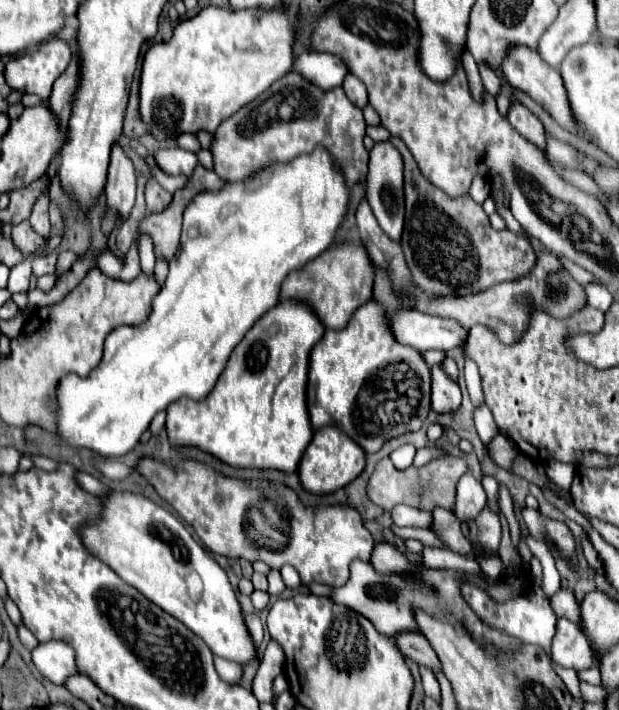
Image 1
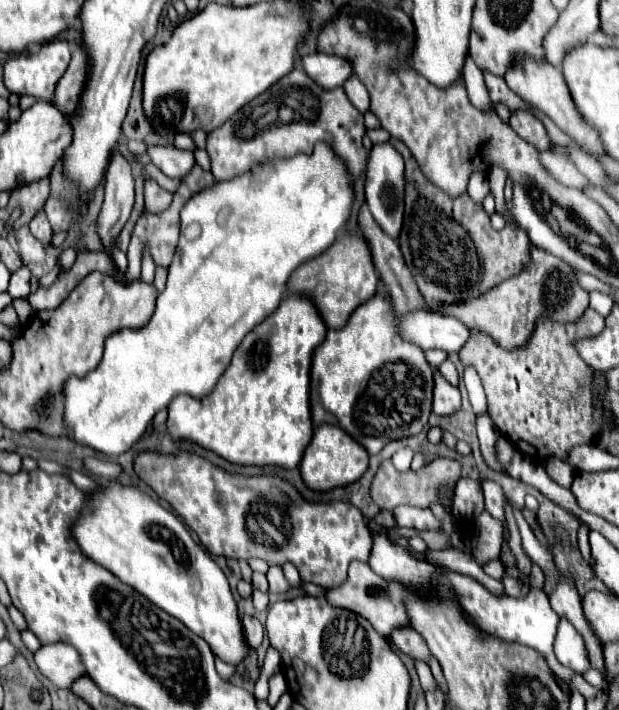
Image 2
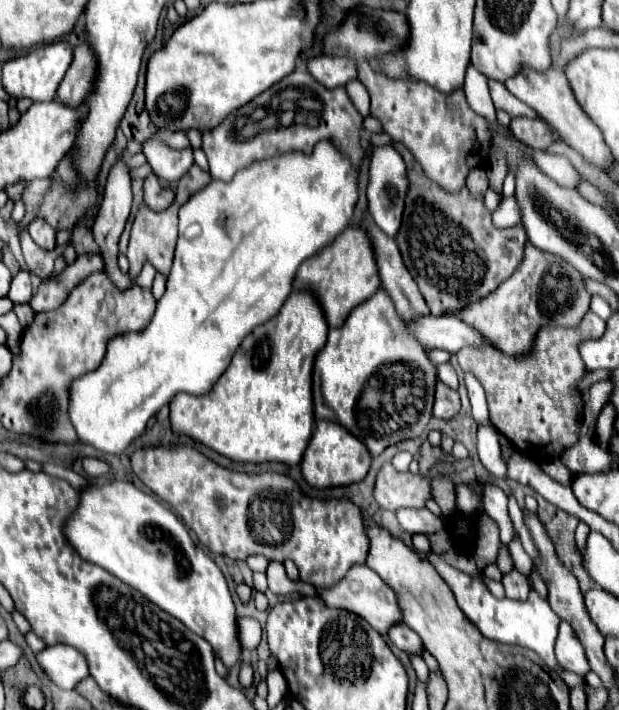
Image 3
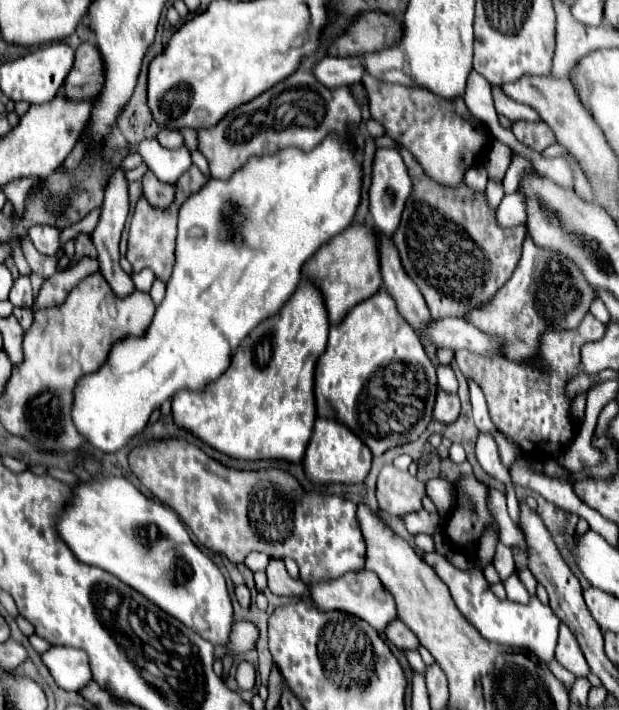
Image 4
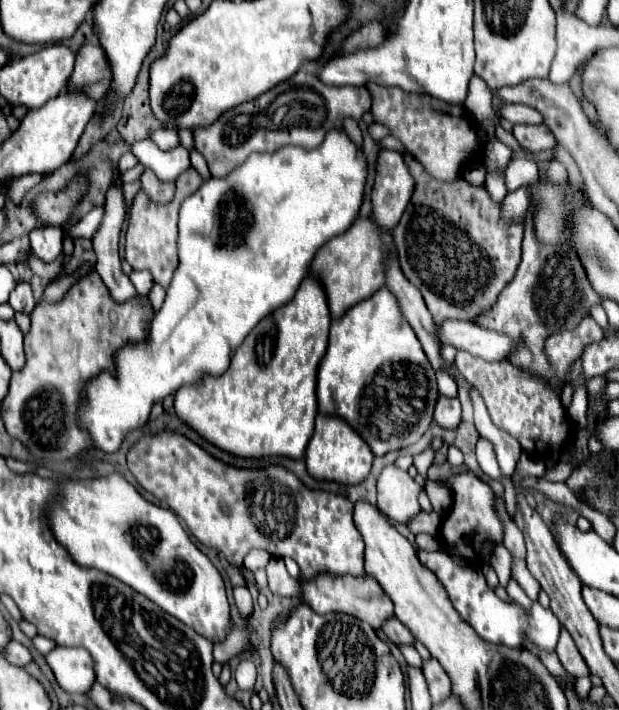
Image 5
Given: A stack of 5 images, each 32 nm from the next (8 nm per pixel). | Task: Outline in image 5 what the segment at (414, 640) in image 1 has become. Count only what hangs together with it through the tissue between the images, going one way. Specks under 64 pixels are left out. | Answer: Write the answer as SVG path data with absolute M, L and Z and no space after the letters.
M390 616L390 618L382 624L382 630L384 630L384 634L386 634L392 642L402 642L402 644L412 644L412 642L414 642L412 632L410 632L396 616Z

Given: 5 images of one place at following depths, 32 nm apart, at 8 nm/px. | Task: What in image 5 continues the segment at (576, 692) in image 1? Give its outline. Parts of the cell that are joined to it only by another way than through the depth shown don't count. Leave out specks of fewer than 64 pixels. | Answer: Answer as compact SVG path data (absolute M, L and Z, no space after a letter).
M416 550L416 556L418 556L422 566L426 566L428 570L432 570L436 574L436 578L444 586L454 610L460 614L460 618L468 626L474 628L474 632L482 640L516 648L516 646L522 646L524 638L528 638L536 646L540 646L542 650L552 652L556 648L556 642L558 642L558 636L560 636L560 622L552 614L552 610L542 608L538 602L534 602L530 612L524 612L524 608L520 608L520 604L508 604L508 602L500 600L494 594L494 590L490 590L490 586L486 584L478 566L460 566L446 552Z

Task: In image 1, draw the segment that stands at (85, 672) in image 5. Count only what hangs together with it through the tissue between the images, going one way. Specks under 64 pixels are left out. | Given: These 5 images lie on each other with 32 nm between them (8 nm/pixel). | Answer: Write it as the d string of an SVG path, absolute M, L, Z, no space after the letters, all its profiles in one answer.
M64 642L40 644L36 650L32 650L32 660L42 676L58 686L64 686L66 680L78 672L76 652Z

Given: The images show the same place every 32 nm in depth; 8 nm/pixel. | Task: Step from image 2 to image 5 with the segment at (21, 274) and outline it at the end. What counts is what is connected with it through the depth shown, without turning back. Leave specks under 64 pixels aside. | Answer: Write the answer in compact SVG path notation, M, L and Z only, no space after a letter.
M18 282L16 290L10 294L10 306L14 308L14 312L22 312L22 314L30 314L32 312L32 308L36 306L36 300L32 296L30 284Z

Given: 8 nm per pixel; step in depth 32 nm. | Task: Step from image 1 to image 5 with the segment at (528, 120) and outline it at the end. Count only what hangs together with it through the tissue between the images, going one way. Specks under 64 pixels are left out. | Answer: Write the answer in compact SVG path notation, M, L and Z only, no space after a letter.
M530 124L514 126L514 138L528 152L542 152L542 150L554 148L554 144L556 144L554 134L544 124L540 124L540 126L530 126Z

